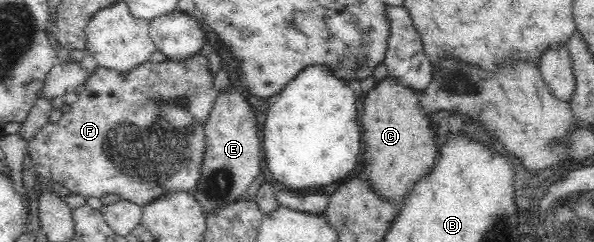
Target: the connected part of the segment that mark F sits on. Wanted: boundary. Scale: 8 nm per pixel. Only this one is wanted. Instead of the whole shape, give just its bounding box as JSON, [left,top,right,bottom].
[27,52,218,208]

